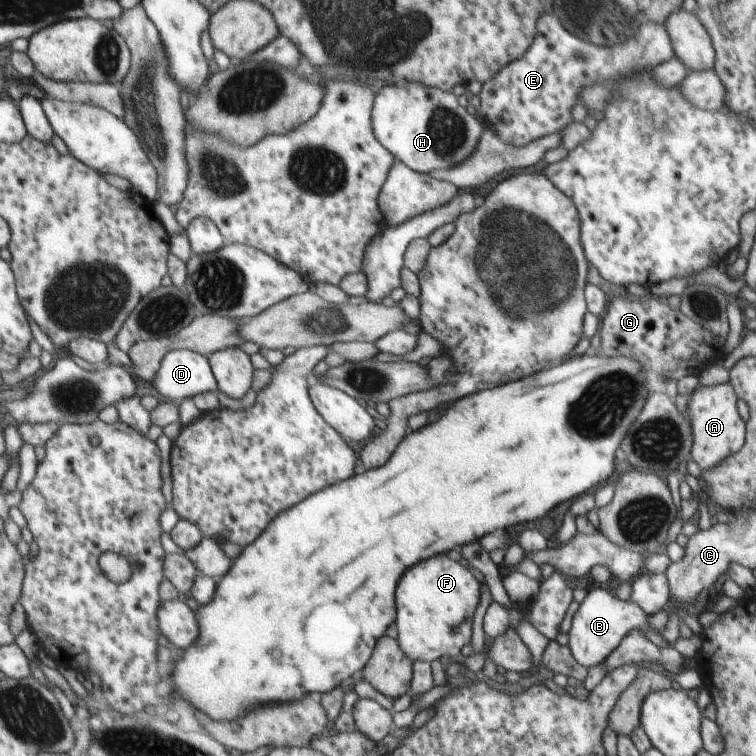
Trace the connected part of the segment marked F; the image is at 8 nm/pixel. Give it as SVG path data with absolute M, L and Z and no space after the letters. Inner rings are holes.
M448 556L430 558L416 564L400 578L396 588L397 641L402 652L412 661L426 661L449 657L461 660L462 648L470 643L472 618L480 598L479 582L466 566Z

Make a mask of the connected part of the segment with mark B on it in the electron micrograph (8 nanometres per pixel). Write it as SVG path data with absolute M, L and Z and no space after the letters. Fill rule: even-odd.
M604 588L587 592L575 613L569 632L569 647L576 662L583 667L598 666L605 662L610 653L622 642L632 629L640 629L646 638L660 647L670 645L666 639L649 625L648 614L634 601L622 601Z

